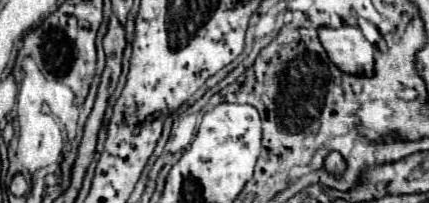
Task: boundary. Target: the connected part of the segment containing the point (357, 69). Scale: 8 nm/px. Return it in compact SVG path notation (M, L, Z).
M342 25L338 29L320 27L318 37L330 55L330 61L342 71L372 75L374 71L374 45L366 41L358 27Z

